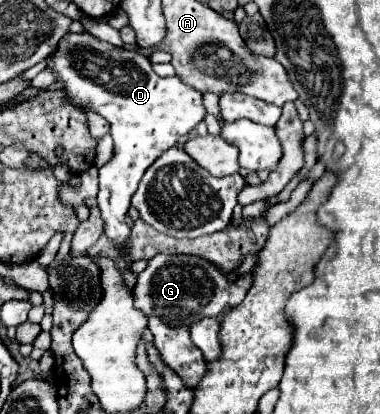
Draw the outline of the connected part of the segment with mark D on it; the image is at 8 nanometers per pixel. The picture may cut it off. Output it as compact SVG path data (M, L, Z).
M67 32L51 56L49 66L65 82L69 102L79 108L91 108L107 118L115 142L113 158L99 168L99 194L97 202L105 220L105 234L113 240L115 248L125 256L129 252L131 228L125 224L131 196L135 194L145 170L181 136L195 130L205 120L203 94L183 84L177 76L161 78L153 72L149 58L133 50L117 48L87 32Z

